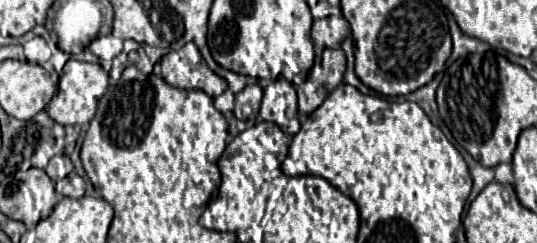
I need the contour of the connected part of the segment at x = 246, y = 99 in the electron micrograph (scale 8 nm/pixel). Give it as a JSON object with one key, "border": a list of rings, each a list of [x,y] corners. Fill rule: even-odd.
{"border":[[[258,84],[246,86],[242,92],[236,94],[236,102],[234,102],[236,118],[238,120],[256,118],[258,116],[258,108],[260,108],[260,100],[262,100],[262,88]],[[244,108],[250,108],[250,114]]]}

